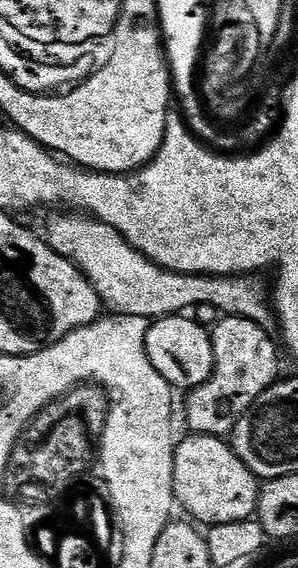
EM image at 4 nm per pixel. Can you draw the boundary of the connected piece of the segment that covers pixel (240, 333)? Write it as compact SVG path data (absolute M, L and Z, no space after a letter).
M225 315L212 326L215 365L207 383L188 394L185 417L194 434L224 438L252 405L278 380L277 345L268 337L266 326L249 317Z

